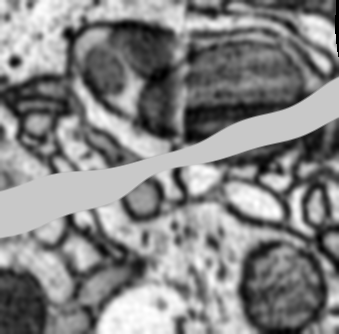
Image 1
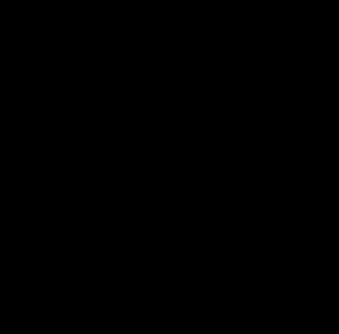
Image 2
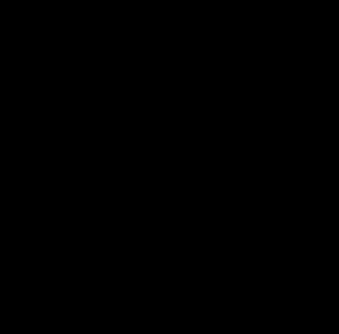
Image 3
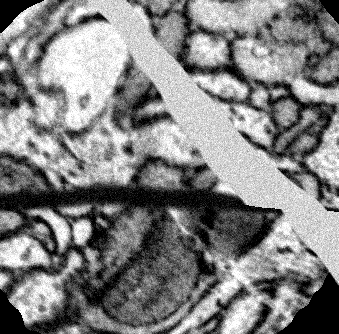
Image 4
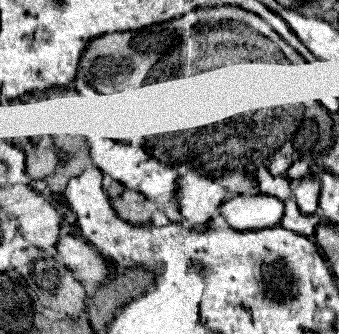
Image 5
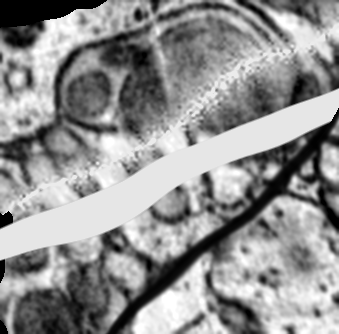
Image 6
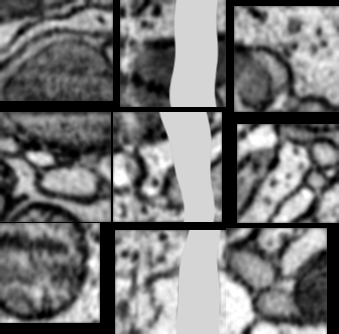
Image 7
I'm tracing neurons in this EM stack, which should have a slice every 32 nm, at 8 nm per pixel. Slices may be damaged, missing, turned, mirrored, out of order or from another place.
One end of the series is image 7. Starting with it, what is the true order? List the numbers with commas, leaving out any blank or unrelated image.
7, 4, 1, 5, 6

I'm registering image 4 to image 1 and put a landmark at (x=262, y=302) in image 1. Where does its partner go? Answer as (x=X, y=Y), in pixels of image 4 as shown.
(x=16, y=178)

